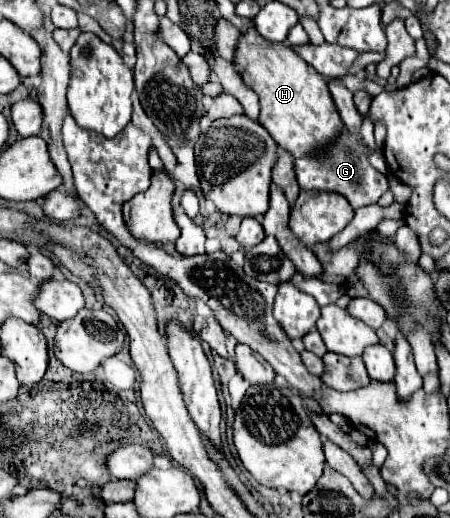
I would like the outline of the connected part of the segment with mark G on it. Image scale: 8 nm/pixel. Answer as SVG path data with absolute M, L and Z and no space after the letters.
M347 130L341 132L337 142L333 142L321 158L299 158L295 160L295 174L301 190L315 190L315 192L337 192L343 194L349 204L357 210L367 204L375 204L381 194L389 188L387 178L377 172L367 158L363 158L363 150L369 150L363 142L355 142Z

